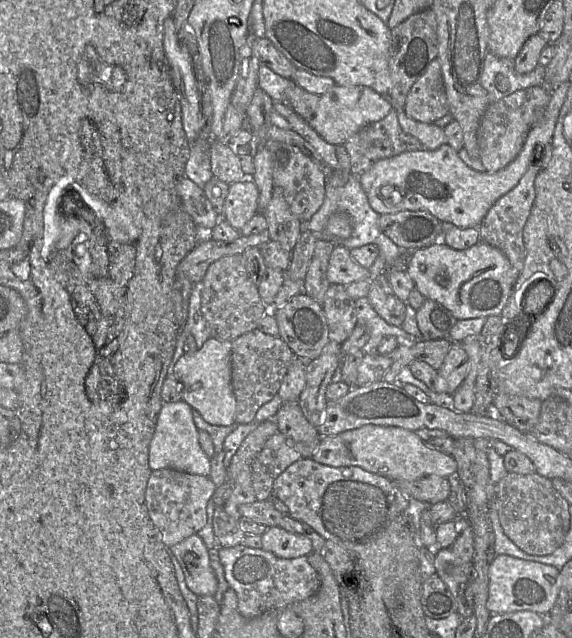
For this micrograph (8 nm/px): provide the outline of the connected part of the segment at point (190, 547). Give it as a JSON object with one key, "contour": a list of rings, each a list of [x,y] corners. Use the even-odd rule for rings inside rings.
{"contour":[[[192,535],[170,547],[178,560],[189,589],[197,596],[214,596],[218,581],[210,565],[209,549],[199,535]]]}

